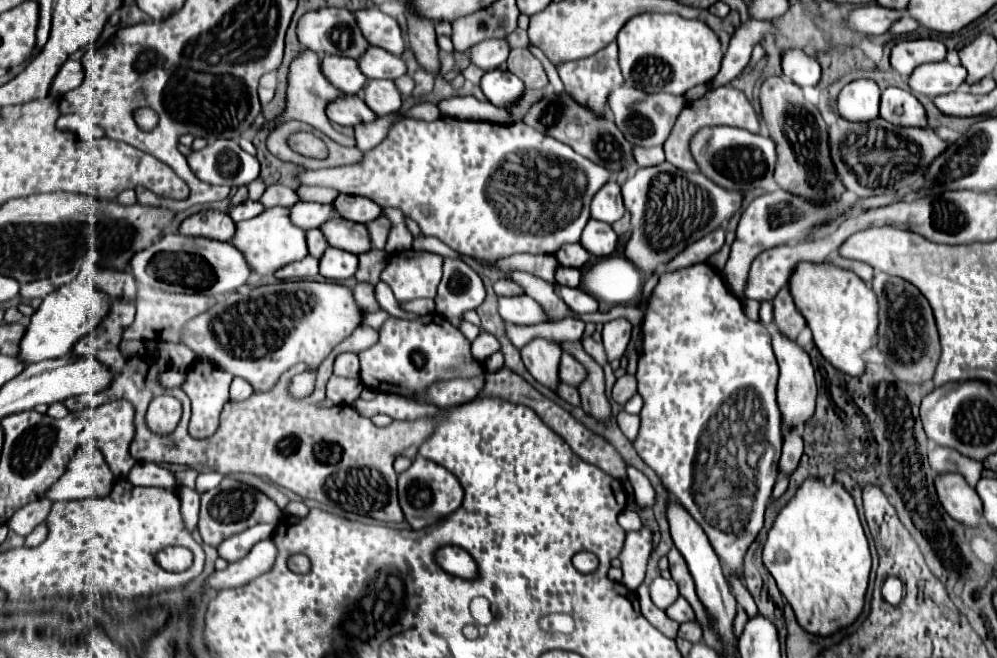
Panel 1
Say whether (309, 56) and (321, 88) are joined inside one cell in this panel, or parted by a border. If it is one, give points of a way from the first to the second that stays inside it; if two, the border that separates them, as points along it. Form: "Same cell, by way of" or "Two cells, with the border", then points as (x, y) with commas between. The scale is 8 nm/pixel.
Same cell, by way of (313, 72)

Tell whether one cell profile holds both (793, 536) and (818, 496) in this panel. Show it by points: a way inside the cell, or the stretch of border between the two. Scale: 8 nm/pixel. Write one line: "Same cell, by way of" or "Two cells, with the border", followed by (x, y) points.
Same cell, by way of (800, 516)

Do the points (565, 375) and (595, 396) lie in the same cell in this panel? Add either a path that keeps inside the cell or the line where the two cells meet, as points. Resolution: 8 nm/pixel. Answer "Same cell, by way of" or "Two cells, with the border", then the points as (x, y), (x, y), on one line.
Two cells, with the border (564, 352), (570, 353), (585, 368), (586, 377), (584, 378), (584, 381), (577, 387)

